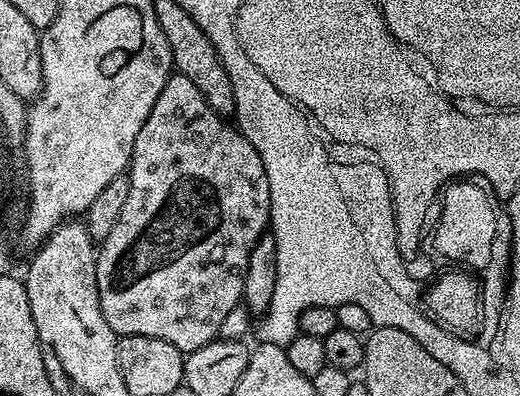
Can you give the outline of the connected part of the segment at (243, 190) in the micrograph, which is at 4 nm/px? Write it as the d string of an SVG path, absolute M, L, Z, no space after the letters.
M176 72L169 75L167 84L163 84L163 92L159 92L159 100L155 100L155 108L151 108L151 116L139 128L139 136L135 136L133 158L129 161L127 177L129 191L127 204L123 204L123 212L119 212L119 220L115 220L115 228L100 243L97 250L97 287L99 288L99 304L103 316L113 333L118 336L151 336L159 340L167 340L167 344L175 344L182 354L187 355L195 348L203 348L203 344L217 338L224 318L229 315L231 308L242 305L243 280L247 272L247 260L251 256L251 248L266 233L269 226L269 209L271 208L271 188L267 184L267 172L263 172L263 160L259 160L259 152L251 148L251 144L237 129L236 125L229 126L224 117L216 114L203 100L203 92L187 80L185 74Z

